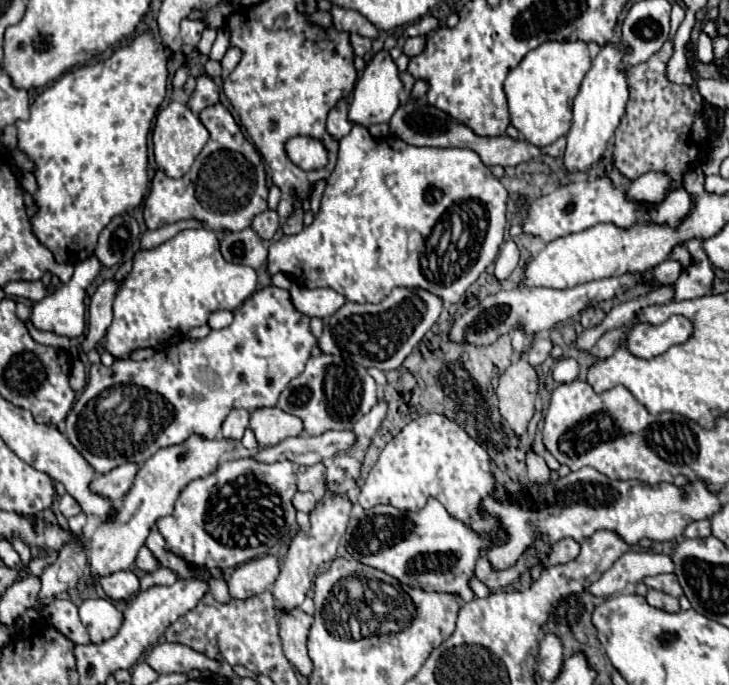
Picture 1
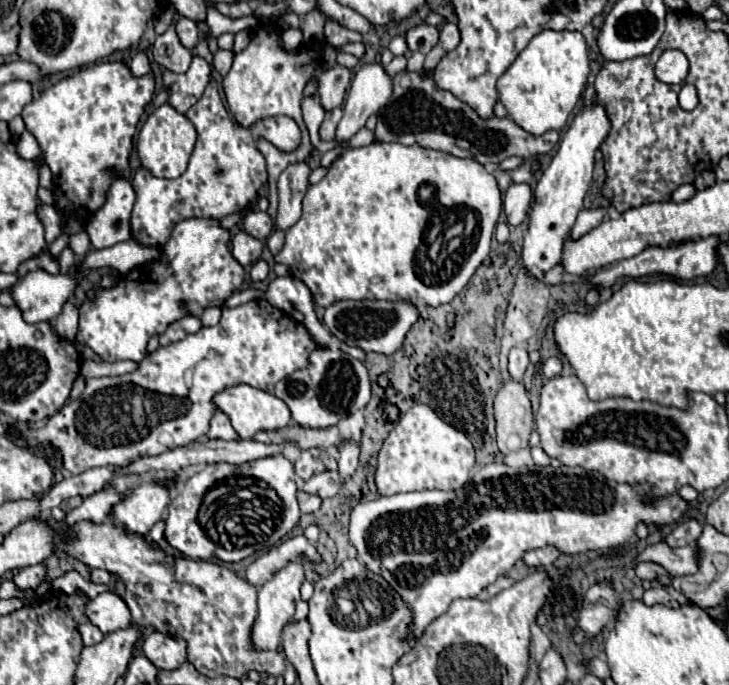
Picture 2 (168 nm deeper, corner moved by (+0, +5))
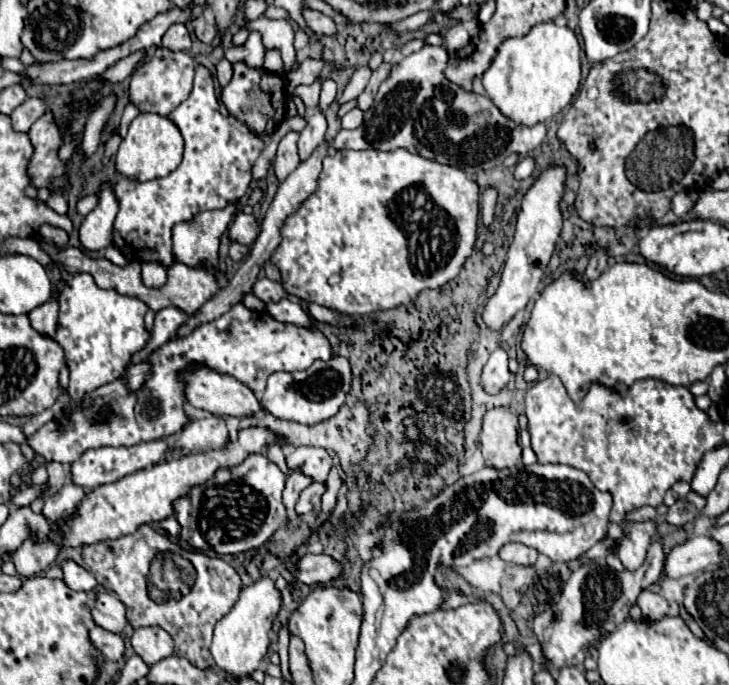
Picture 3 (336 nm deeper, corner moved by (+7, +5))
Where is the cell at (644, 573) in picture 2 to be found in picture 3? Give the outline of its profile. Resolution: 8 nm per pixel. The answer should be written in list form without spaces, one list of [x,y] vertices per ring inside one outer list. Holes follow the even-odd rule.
[[[652,520],[634,522],[634,524],[626,526],[626,532],[618,542],[616,554],[628,570],[638,570],[644,564],[648,544],[654,534],[656,534],[656,522],[652,522]]]

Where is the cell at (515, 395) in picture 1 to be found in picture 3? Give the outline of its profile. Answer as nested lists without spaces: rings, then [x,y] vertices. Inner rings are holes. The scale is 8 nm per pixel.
[[[498,406],[484,414],[480,442],[488,466],[512,468],[520,462],[518,414],[510,406]]]

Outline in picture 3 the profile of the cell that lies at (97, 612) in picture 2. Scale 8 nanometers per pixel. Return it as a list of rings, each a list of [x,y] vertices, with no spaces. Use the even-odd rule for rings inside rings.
[[[100,592],[96,596],[96,604],[92,608],[92,618],[96,626],[120,634],[126,626],[126,606],[116,598],[116,594]]]

